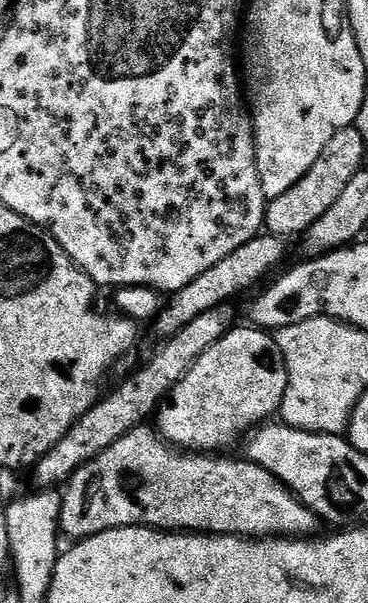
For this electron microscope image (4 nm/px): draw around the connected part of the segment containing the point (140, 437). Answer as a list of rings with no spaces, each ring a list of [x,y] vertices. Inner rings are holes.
[[[153,426],[132,429],[116,445],[108,445],[92,461],[88,461],[65,484],[62,512],[58,522],[61,534],[70,541],[81,541],[96,533],[117,527],[152,527],[167,533],[209,533],[267,537],[310,537],[320,526],[314,511],[306,506],[268,469],[251,463],[245,457],[221,459],[218,453],[188,451],[167,443]]]

